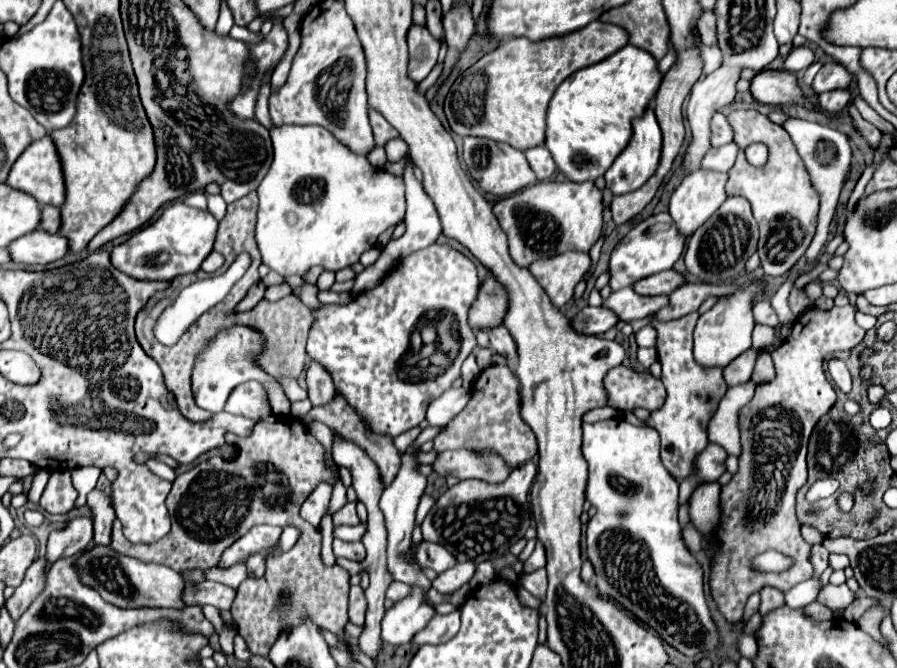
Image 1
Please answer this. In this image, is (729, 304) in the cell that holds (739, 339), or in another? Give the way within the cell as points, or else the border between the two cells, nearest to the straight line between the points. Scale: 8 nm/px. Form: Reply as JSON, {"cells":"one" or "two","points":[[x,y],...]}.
{"cells":"one","points":[[731,322]]}

